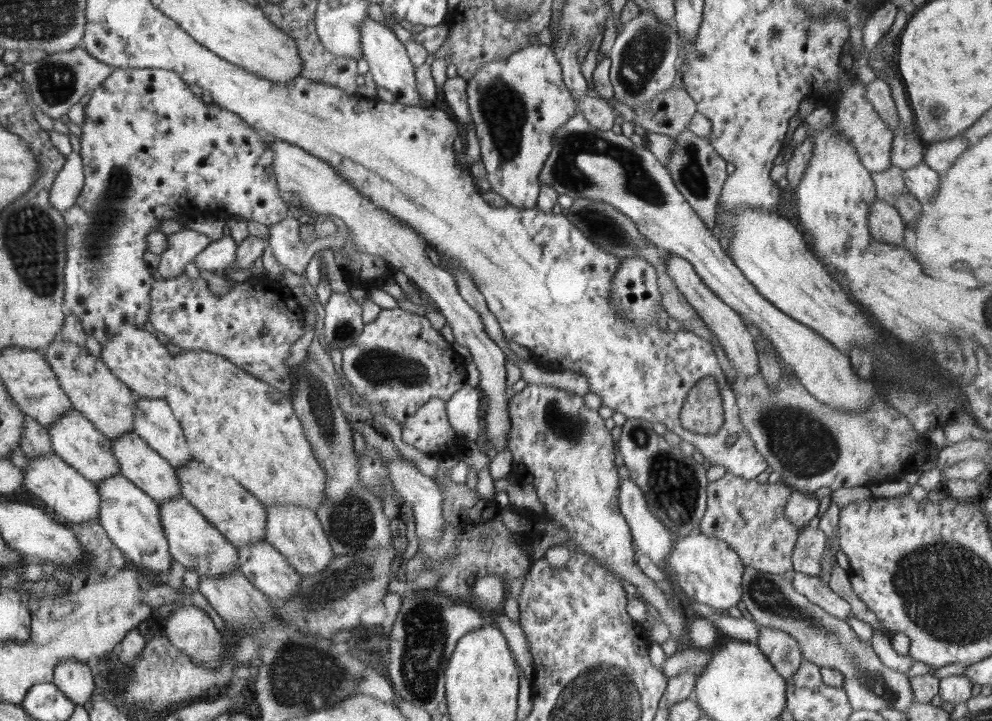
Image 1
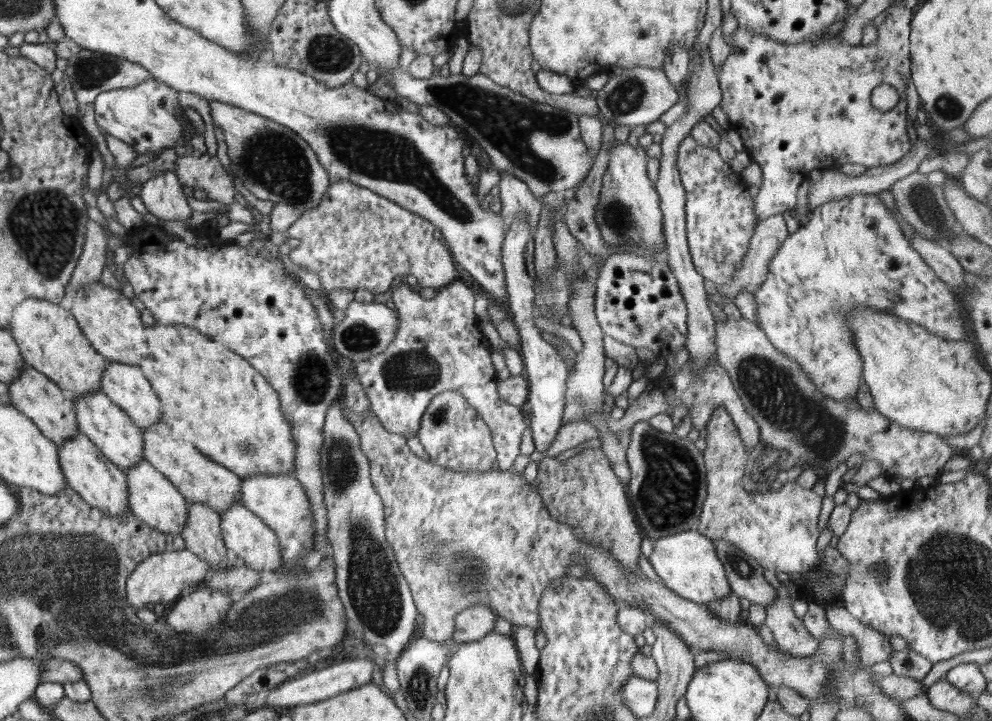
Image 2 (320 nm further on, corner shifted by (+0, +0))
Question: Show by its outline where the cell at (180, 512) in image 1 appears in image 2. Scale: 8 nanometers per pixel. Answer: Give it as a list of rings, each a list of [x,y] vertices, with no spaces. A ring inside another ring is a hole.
[[[145,458],[136,467],[124,470],[128,473],[129,506],[134,516],[144,521],[150,527],[168,534],[182,534],[189,525],[189,505],[185,495],[173,484],[169,477],[164,476],[154,465]]]

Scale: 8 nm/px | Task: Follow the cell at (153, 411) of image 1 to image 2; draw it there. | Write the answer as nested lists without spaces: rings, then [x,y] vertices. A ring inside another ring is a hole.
[[[108,361],[101,391],[110,397],[133,419],[141,429],[152,427],[160,418],[160,404],[150,388],[150,382],[144,378],[142,370],[134,365]]]

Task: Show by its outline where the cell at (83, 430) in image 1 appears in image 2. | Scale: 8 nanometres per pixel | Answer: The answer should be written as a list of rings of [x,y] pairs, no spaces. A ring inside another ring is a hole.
[[[26,366],[20,376],[9,384],[11,404],[34,421],[41,432],[54,444],[60,446],[66,439],[80,434],[74,400],[45,373],[38,372],[33,366]]]

